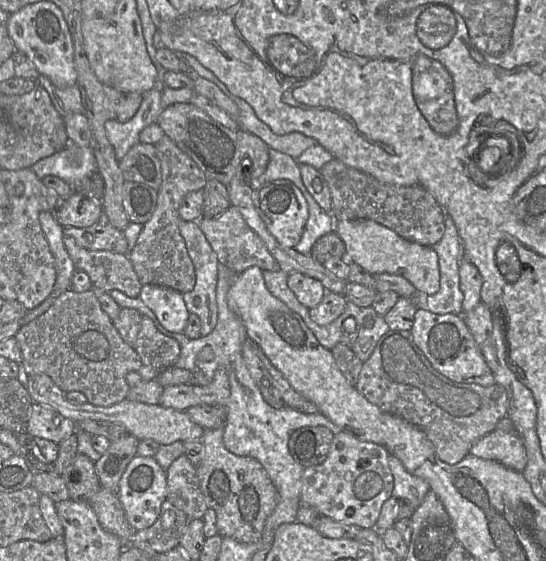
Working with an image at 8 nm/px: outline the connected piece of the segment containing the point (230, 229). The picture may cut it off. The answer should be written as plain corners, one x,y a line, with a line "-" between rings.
231,205
217,218
201,217
198,226
204,234
211,249
217,256
218,262
232,272
240,274
251,267
259,267
262,271
279,271
278,262
269,253
259,236
246,224
239,210

